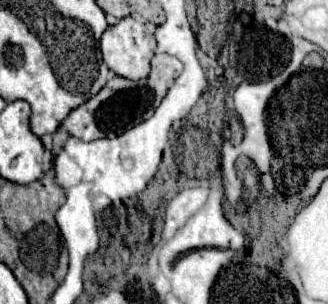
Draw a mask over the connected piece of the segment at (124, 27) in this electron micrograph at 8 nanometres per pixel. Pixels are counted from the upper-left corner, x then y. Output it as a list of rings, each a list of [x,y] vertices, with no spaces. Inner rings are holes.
[[[124,17],[118,25],[108,27],[100,41],[102,59],[108,69],[132,81],[148,77],[154,47],[154,37],[134,17]]]

